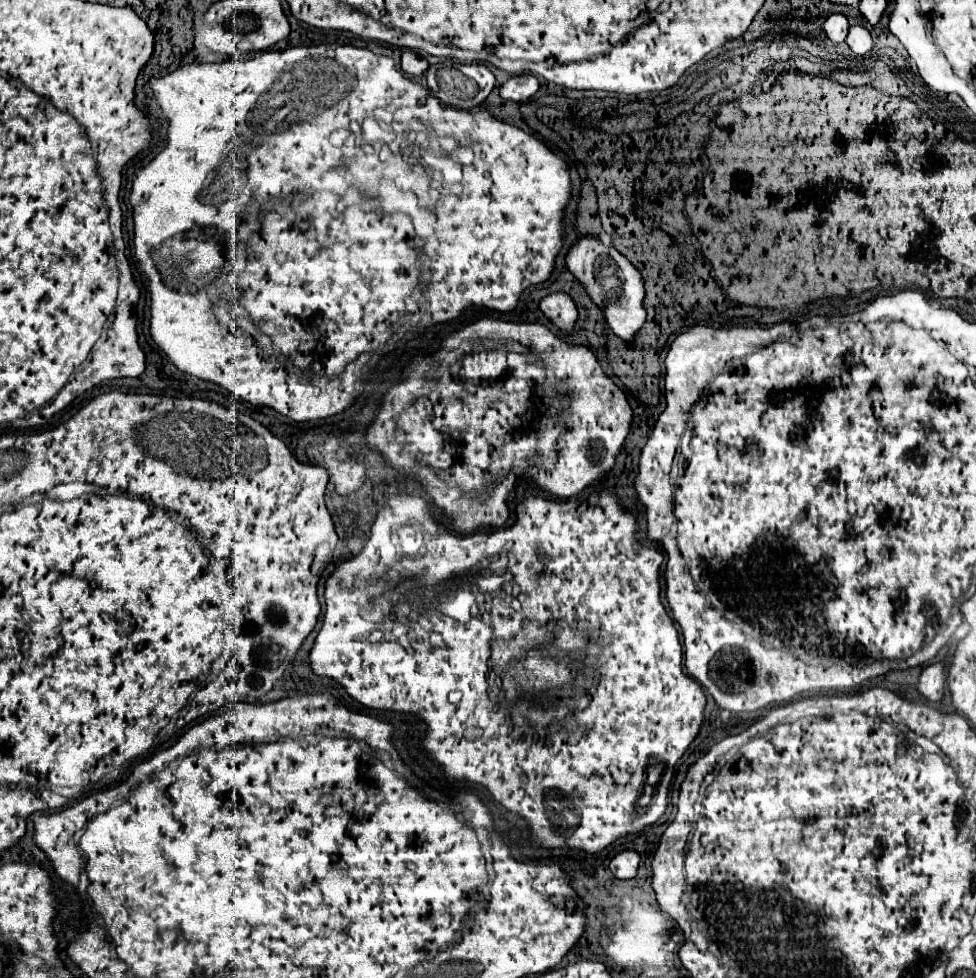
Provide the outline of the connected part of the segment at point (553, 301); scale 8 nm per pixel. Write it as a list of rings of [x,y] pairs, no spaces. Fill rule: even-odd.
[[[555,292],[539,302],[541,312],[563,332],[569,332],[577,320],[577,308],[567,292]]]

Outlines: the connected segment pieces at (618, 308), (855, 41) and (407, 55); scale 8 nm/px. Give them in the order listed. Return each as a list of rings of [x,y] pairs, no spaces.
[[[583,234],[571,244],[565,262],[567,268],[585,284],[593,302],[603,310],[611,330],[623,340],[633,340],[635,332],[645,322],[645,308],[643,308],[645,290],[643,290],[643,278],[631,266],[631,262],[617,248],[603,244],[599,238],[591,234]]]
[[[855,24],[855,26],[849,28],[847,44],[849,44],[849,48],[853,50],[855,56],[863,56],[863,54],[867,54],[867,52],[871,50],[871,46],[873,46],[873,36],[871,36],[871,32],[869,32],[865,26]]]
[[[405,50],[401,54],[401,64],[403,64],[403,72],[409,76],[421,76],[429,66],[425,58],[421,58],[419,54],[415,54],[411,50]]]

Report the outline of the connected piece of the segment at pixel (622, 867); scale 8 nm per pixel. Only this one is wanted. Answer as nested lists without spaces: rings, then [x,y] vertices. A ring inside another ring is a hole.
[[[621,850],[619,854],[615,854],[615,858],[611,860],[609,868],[611,872],[621,878],[621,880],[627,880],[627,878],[633,878],[637,874],[637,866],[639,866],[639,852],[635,850]]]

